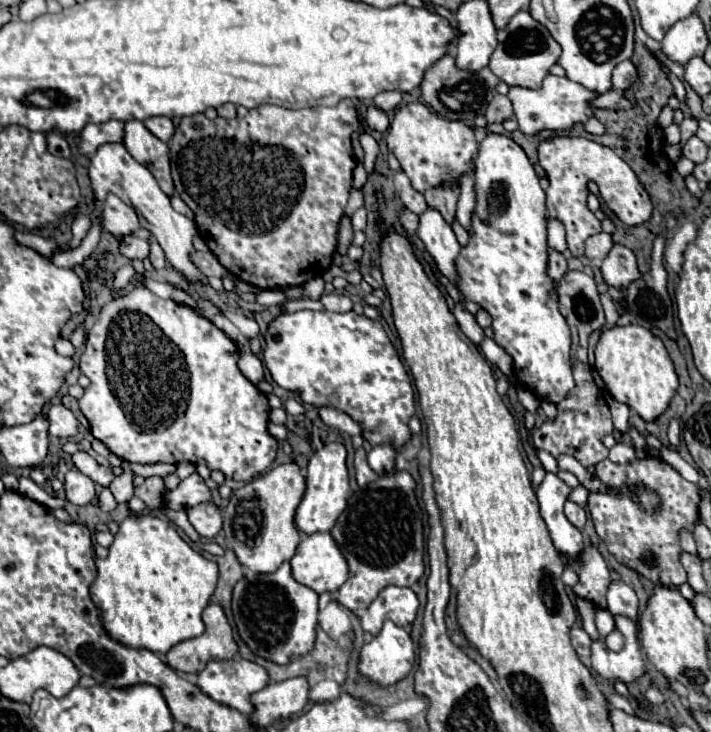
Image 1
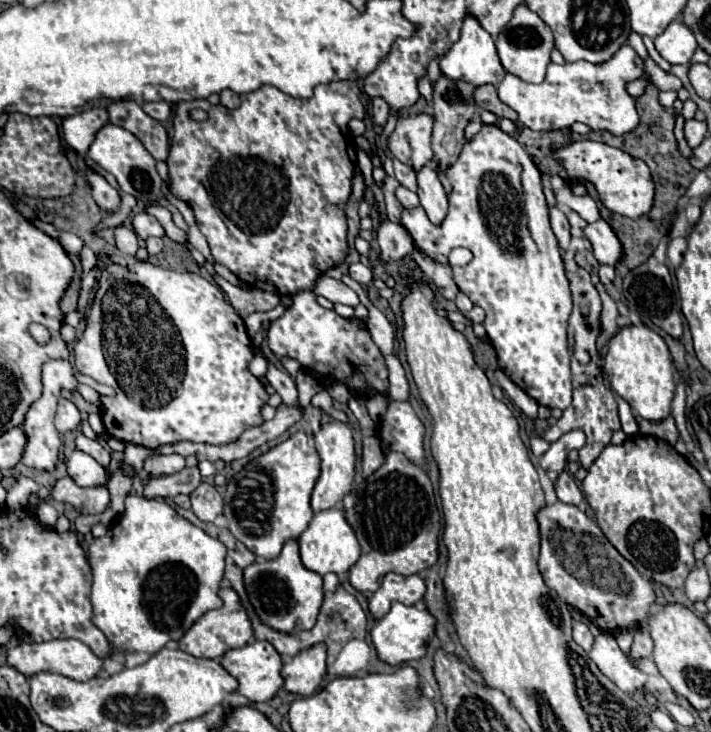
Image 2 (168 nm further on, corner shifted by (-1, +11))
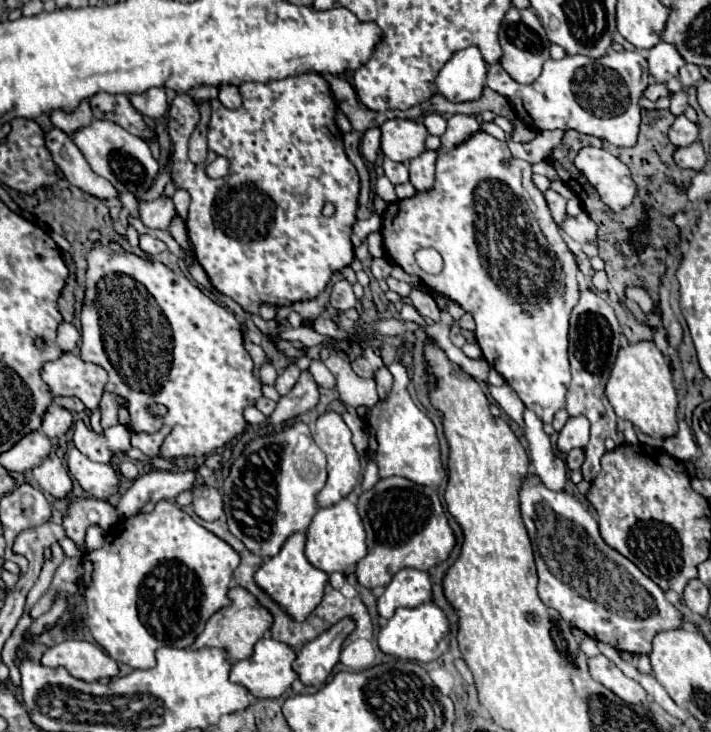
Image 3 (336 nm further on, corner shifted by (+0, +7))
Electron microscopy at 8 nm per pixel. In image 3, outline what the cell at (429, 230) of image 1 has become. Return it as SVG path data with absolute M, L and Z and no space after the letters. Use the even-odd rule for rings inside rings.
M441 148L439 150L425 150L423 154L419 154L417 158L411 158L407 162L409 174L411 174L411 184L417 190L429 190L433 186L435 160L439 154L441 154Z

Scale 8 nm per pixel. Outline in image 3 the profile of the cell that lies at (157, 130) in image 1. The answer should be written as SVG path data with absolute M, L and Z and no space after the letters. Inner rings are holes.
M149 88L147 92L141 92L139 96L129 96L133 108L153 120L163 118L169 104L167 104L167 96L163 88Z

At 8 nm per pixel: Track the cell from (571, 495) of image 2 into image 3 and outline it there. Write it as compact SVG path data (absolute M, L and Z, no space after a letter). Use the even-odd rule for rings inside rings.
M525 410L523 420L525 420L525 438L529 444L529 456L537 476L541 476L547 488L563 490L567 474L565 460L553 450L549 436L543 432L543 422L535 416L535 412Z

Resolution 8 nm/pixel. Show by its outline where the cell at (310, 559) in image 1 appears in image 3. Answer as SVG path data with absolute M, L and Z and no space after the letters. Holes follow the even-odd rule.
M343 498L333 506L319 508L317 514L313 516L307 528L305 556L313 566L321 568L327 574L333 574L333 572L345 574L351 564L357 564L367 554L365 538L367 538L367 532L363 528L363 520L357 512L357 506L349 498Z

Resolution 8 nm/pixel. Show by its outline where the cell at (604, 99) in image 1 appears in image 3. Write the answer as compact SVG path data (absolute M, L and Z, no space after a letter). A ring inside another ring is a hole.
M649 84L647 90L645 90L645 96L647 96L649 100L653 100L653 102L655 102L657 98L663 98L663 96L667 98L669 94L671 94L671 92L669 92L669 88L667 88L665 84Z

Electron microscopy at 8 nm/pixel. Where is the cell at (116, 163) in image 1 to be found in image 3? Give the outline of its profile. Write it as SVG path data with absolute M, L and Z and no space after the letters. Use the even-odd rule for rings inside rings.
M93 120L89 126L79 128L73 136L75 146L81 150L81 154L85 156L85 160L89 162L91 170L103 178L107 178L117 192L133 192L139 194L139 188L151 188L157 172L159 172L159 164L153 158L147 142L139 136L129 134L127 130L123 130L119 124L109 122L109 120Z

